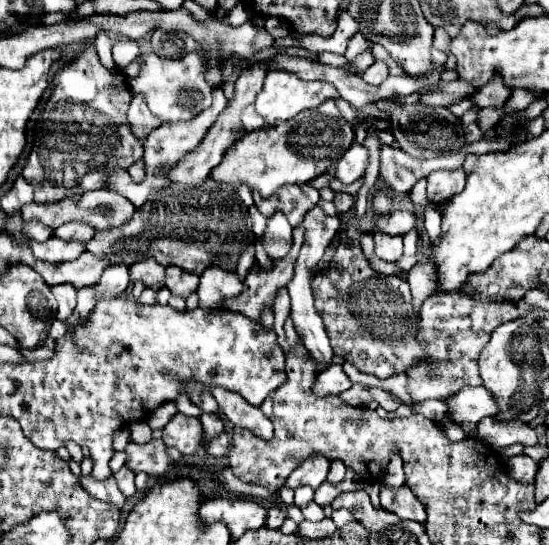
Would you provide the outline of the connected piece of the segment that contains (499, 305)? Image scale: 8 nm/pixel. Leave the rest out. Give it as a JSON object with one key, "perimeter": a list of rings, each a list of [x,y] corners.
{"perimeter":[[[462,292],[454,294],[432,294],[422,304],[420,314],[420,332],[418,342],[422,342],[422,350],[426,352],[426,360],[422,364],[414,364],[408,374],[408,394],[414,402],[424,402],[428,398],[444,400],[452,396],[462,386],[482,386],[482,378],[478,372],[478,356],[486,342],[490,340],[492,330],[498,324],[510,322],[518,318],[516,304],[510,302],[478,302],[468,298]]]}

